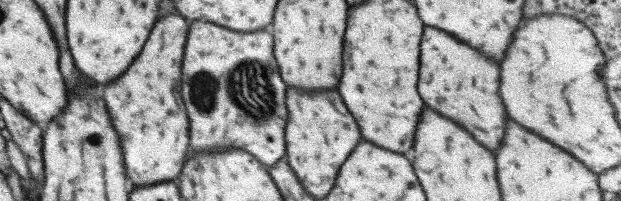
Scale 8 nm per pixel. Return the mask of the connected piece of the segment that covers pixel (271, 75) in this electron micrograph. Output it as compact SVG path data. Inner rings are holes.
M191 20L188 24L188 37L180 68L180 95L188 117L188 137L190 137L187 157L192 157L194 153L200 151L218 153L224 149L242 149L253 155L264 167L272 167L280 157L284 157L284 125L288 117L284 107L286 87L278 77L276 63L272 57L272 35L266 33L266 29L238 33L226 27L198 20Z

